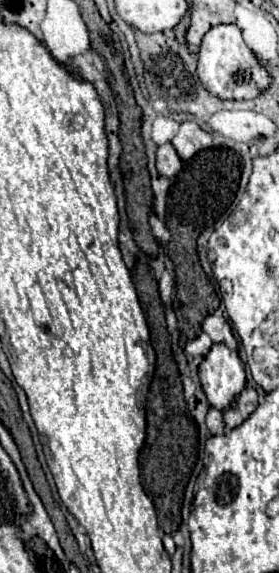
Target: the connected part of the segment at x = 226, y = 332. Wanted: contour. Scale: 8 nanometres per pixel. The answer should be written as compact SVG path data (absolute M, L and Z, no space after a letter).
M213 313L203 321L203 331L215 341L225 343L229 349L237 349L237 339L233 335L233 329L229 321L223 317L223 313Z

